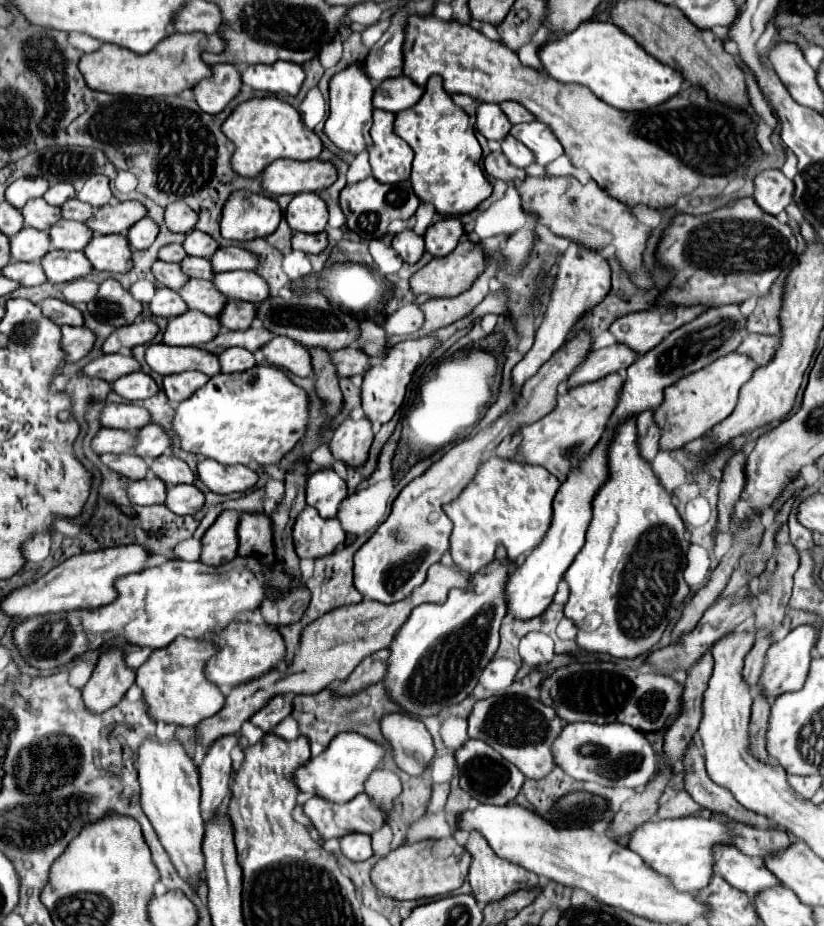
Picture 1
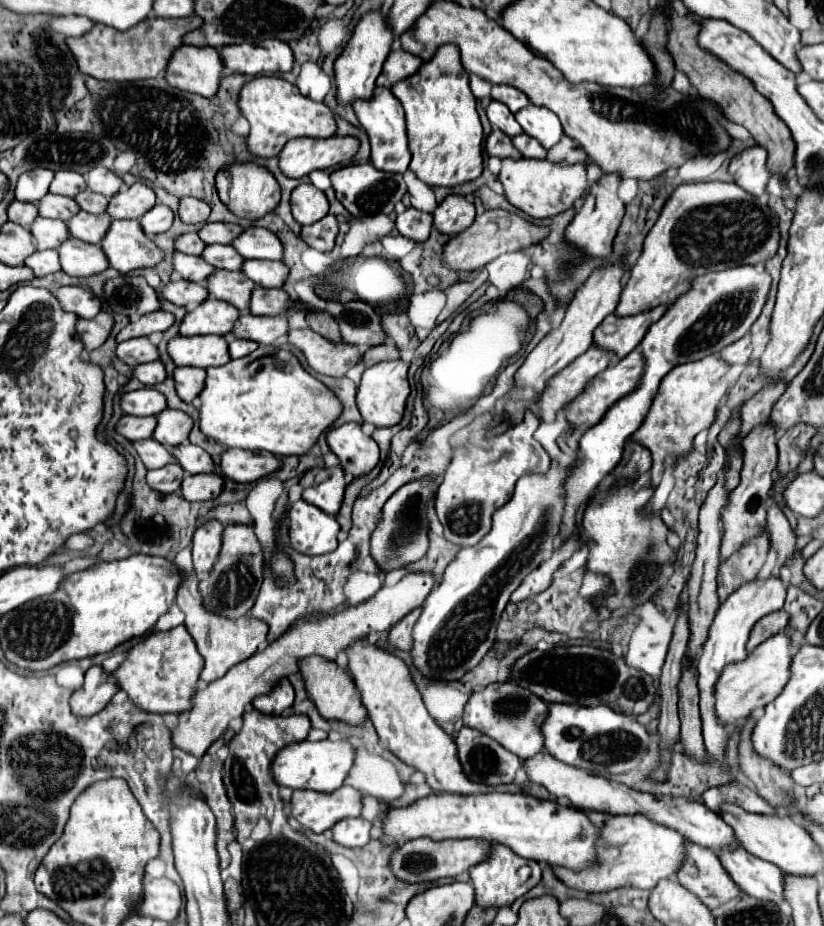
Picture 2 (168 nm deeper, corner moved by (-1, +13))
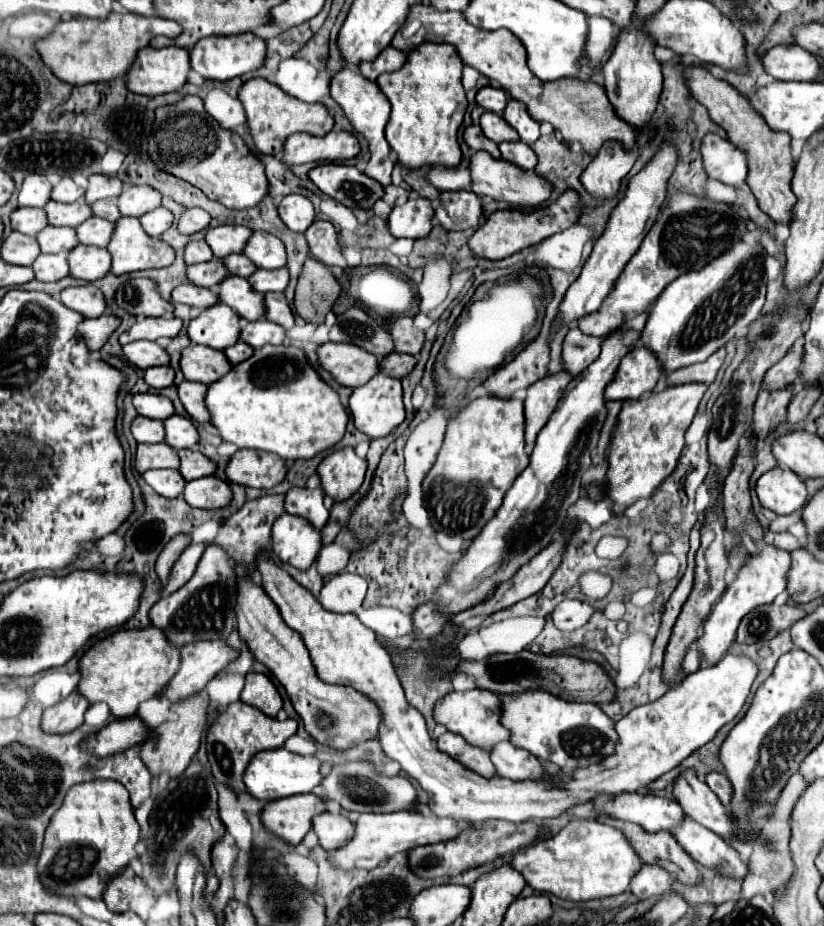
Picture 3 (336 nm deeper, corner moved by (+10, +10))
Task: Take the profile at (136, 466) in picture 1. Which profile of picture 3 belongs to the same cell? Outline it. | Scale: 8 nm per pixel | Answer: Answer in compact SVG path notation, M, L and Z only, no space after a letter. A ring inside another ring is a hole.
M139 444L135 454L135 470L139 474L151 470L151 468L179 468L179 456L177 450L161 444Z

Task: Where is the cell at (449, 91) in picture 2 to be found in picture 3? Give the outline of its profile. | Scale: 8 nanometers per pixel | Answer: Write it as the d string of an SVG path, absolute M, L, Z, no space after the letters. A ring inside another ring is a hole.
M423 42L423 46L417 46L407 54L407 62L395 70L381 74L377 78L379 88L387 94L391 102L391 118L385 126L385 138L391 146L391 150L397 152L397 158L407 168L421 168L423 164L431 166L447 166L453 168L461 162L461 148L457 142L457 130L463 122L463 114L467 110L467 98L465 90L461 86L461 68L463 62L459 54L455 54L455 48L451 44L435 44L435 42Z

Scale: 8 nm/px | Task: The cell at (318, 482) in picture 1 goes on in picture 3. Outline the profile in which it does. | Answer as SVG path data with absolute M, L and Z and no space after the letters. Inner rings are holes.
M291 488L285 496L285 512L307 518L317 530L321 530L329 518L329 510L323 506L321 488Z

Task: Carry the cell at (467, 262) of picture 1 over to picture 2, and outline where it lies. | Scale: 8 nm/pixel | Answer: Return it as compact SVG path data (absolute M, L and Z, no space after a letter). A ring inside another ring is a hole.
M494 209L494 211L484 211L482 215L476 215L474 223L460 231L458 235L454 235L442 253L442 265L450 267L452 271L476 271L482 269L484 265L488 265L490 261L494 261L496 257L500 257L502 253L510 253L510 251L522 251L538 241L542 241L548 235L546 227L536 227L528 221L524 221L522 217L502 211L502 209ZM530 227L532 227L532 237L530 237Z

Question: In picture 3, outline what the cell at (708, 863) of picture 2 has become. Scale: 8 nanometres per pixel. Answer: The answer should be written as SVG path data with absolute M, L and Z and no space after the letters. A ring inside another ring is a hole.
M599 816L597 820L627 832L627 838L631 838L631 846L635 846L635 852L639 852L639 858L643 858L643 862L663 866L683 884L697 884L701 880L701 874L695 868L691 856L675 842L675 838L671 838L667 830L659 834L647 834L647 830L629 822L613 822L613 818L607 816Z

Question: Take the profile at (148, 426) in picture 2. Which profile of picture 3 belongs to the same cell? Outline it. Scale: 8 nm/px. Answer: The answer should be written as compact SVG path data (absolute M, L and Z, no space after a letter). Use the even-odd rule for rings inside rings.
M137 416L131 424L131 432L137 442L145 442L145 444L163 442L163 422L161 420Z

